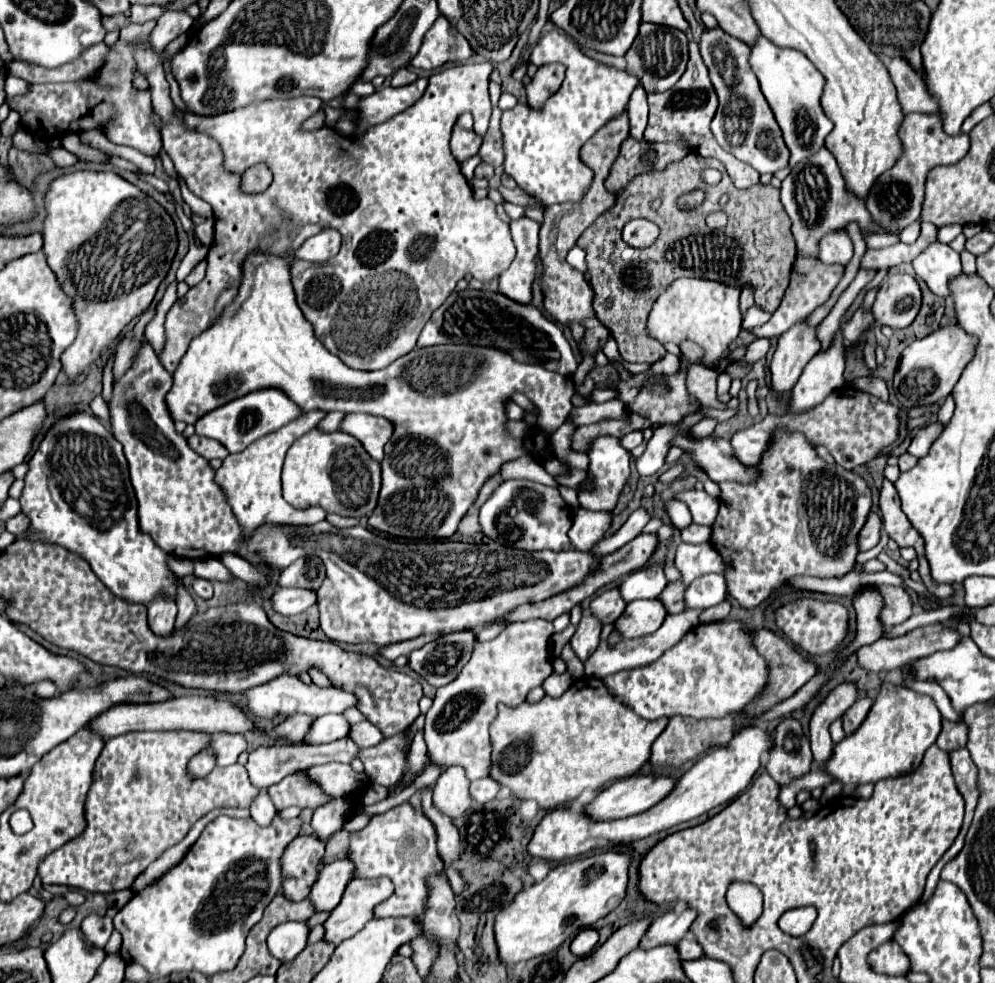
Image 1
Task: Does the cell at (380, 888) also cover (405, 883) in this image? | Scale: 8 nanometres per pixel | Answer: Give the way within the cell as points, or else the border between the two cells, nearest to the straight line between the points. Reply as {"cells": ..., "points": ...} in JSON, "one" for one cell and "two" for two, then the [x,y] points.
{"cells":"two","points":[[355,877],[372,879],[387,876],[392,879],[395,886],[394,893],[374,910],[375,917]]}

